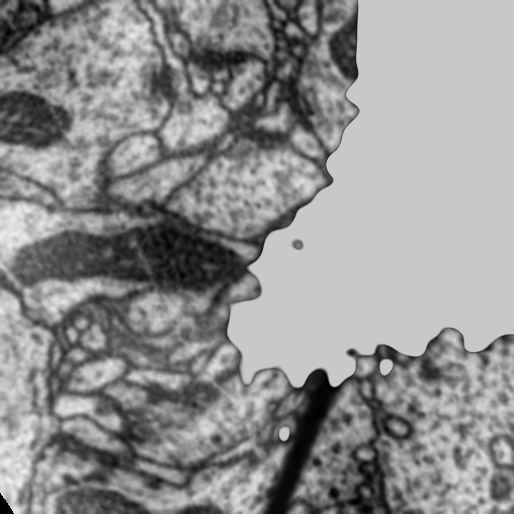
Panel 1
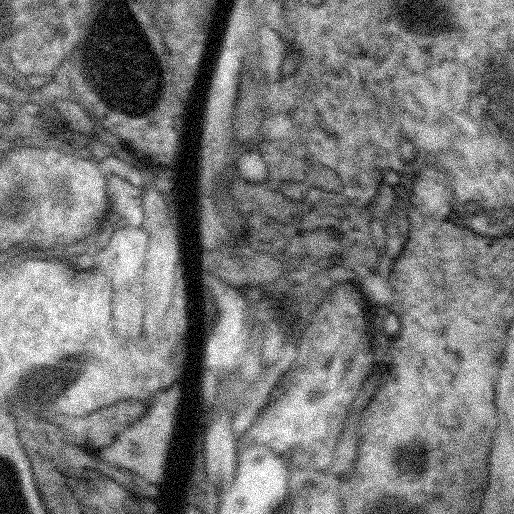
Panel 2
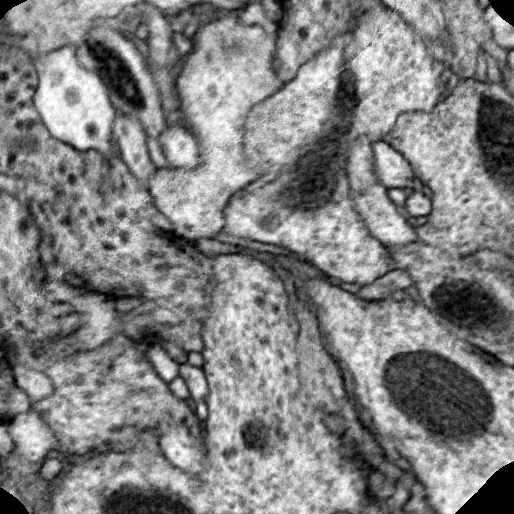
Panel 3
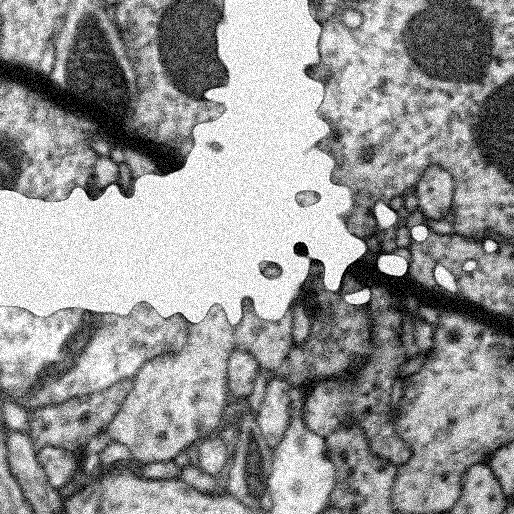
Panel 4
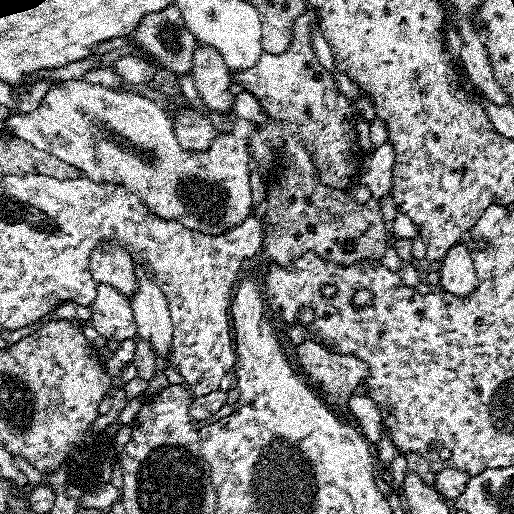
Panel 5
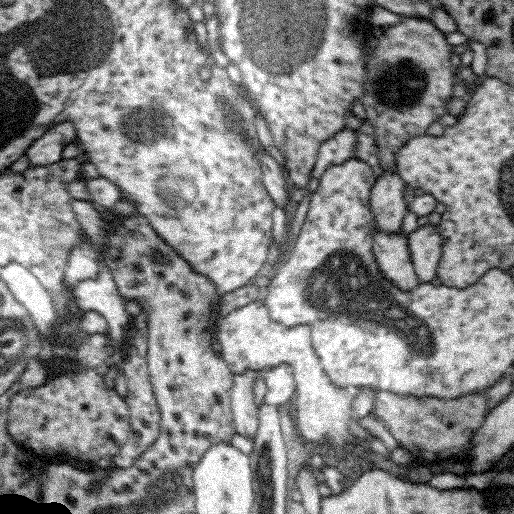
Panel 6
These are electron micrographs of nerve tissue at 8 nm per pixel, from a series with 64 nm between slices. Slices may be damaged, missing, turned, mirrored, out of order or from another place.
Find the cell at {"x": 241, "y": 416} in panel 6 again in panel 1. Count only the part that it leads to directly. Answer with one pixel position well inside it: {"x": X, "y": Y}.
{"x": 88, "y": 377}

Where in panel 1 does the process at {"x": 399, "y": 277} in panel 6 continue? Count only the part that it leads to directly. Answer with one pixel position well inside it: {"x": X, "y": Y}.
{"x": 137, "y": 151}

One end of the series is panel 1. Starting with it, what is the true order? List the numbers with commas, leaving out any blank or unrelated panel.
1, 2, 5, 4, 3, 6

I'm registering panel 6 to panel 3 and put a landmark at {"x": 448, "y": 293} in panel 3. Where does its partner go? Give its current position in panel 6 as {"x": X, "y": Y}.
{"x": 393, "y": 107}

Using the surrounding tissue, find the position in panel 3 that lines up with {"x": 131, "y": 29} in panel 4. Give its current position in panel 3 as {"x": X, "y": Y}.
{"x": 492, "y": 365}

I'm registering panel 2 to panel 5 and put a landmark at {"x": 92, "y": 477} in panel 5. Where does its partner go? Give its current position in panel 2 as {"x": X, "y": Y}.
{"x": 61, "y": 114}

